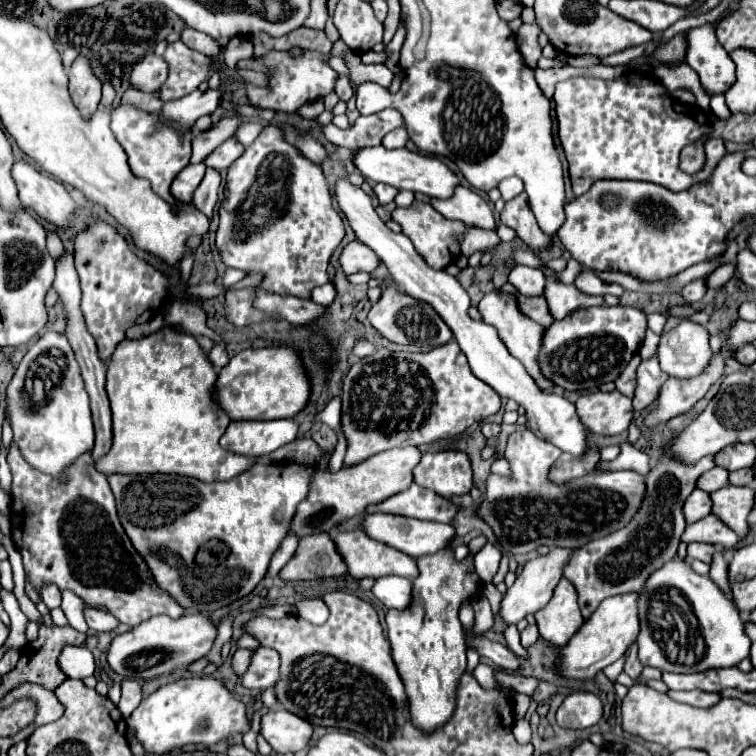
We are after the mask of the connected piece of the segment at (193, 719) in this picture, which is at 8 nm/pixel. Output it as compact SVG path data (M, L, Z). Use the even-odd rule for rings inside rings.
M190 677L190 679L180 679L174 683L168 683L160 689L156 689L152 695L142 699L142 703L136 707L136 711L126 719L128 727L134 729L138 741L142 743L146 753L156 753L156 755L166 755L172 753L174 749L180 749L184 745L214 745L234 733L248 733L250 731L250 721L246 717L246 705L232 695L220 681L212 677Z

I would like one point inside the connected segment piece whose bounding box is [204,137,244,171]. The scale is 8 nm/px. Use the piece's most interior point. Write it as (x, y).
(231, 149)

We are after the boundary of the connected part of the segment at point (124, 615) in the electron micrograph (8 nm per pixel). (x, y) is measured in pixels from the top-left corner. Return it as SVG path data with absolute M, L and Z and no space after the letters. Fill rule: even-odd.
M14 443L8 453L8 465L12 469L12 497L14 497L10 507L12 541L22 555L26 575L30 577L30 581L36 585L38 591L44 583L56 583L60 589L74 591L90 607L96 605L108 607L108 611L128 627L136 627L154 615L168 615L172 619L178 619L180 615L186 613L186 609L180 607L180 603L176 603L172 595L156 587L156 581L148 571L148 565L144 563L144 559L140 559L138 551L132 547L132 541L128 539L118 519L116 501L112 489L108 487L108 479L104 473L96 471L90 453L76 459L76 463L68 469L66 485L58 483L54 477L48 477L32 469L22 459Z

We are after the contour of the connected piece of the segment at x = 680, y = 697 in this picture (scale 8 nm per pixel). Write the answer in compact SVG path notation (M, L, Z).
M668 691L668 695L676 701L682 701L694 707L710 707L722 699L720 693L706 693L706 691Z

